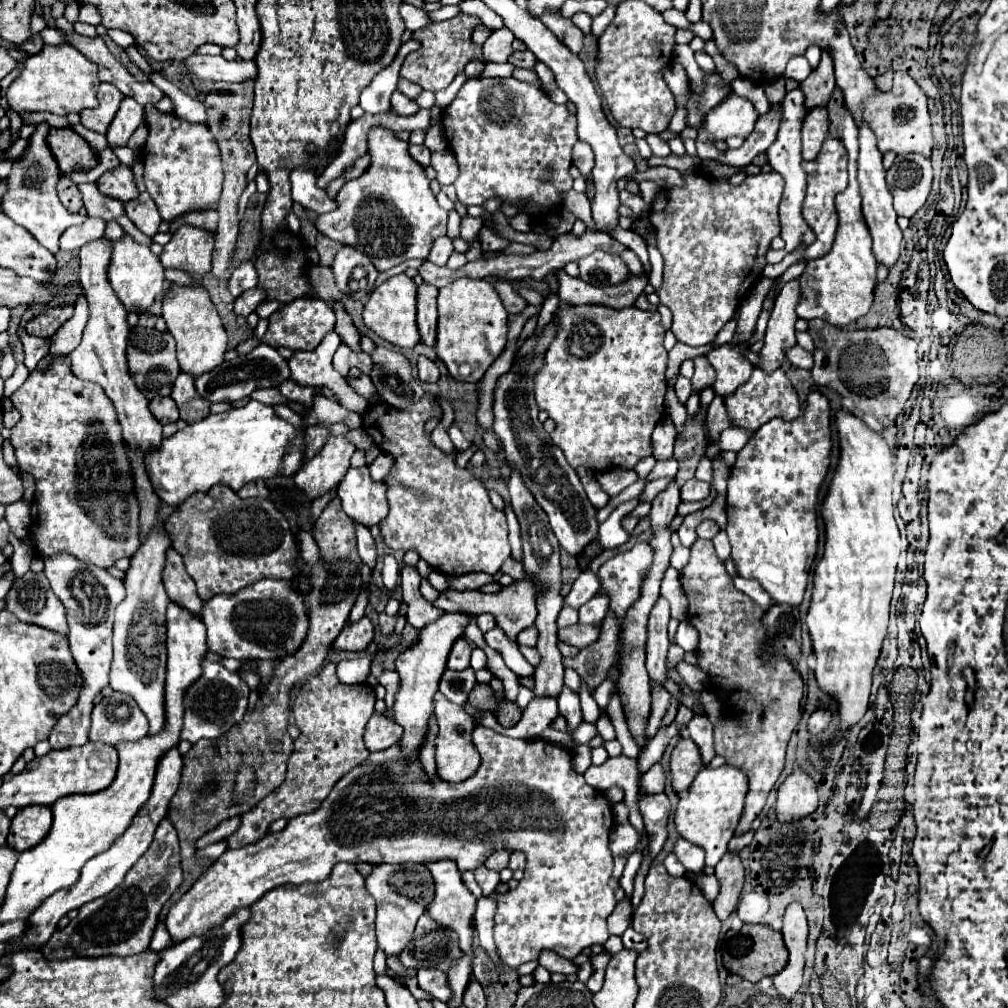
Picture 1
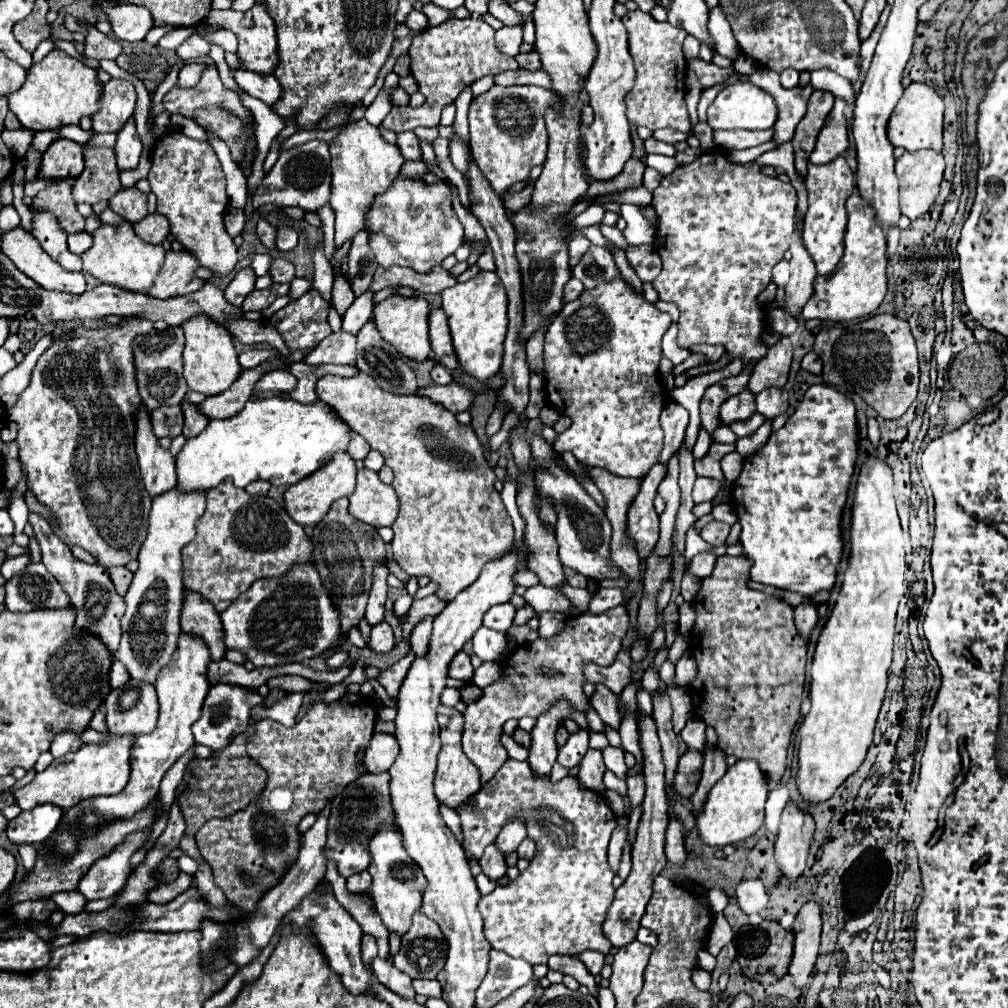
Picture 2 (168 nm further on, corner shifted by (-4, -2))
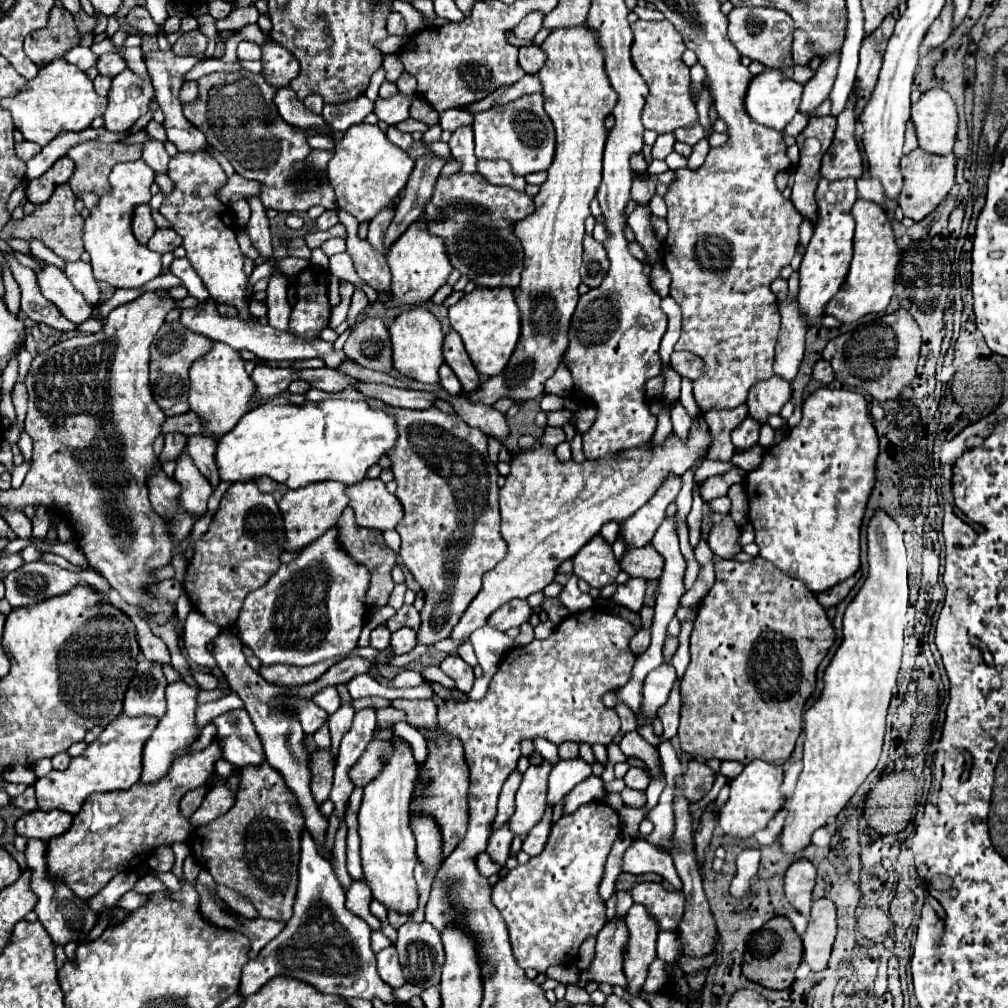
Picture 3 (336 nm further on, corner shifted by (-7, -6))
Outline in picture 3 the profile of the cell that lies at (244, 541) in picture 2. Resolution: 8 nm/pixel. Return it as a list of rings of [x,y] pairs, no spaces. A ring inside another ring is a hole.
[[[253,480],[249,482],[235,482],[229,486],[217,512],[211,518],[209,530],[195,542],[193,558],[187,564],[185,574],[185,592],[197,612],[201,612],[207,620],[219,626],[233,626],[245,596],[251,590],[261,588],[281,566],[279,556],[283,554],[283,516],[277,508],[277,502],[271,494],[261,494]]]

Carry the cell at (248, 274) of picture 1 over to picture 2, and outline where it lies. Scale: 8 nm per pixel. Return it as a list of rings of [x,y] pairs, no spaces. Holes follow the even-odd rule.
[[[248,266],[248,268],[242,268],[234,280],[226,286],[224,290],[224,298],[234,304],[234,306],[240,306],[244,302],[244,298],[254,290],[254,282],[256,282],[256,274],[254,270]]]

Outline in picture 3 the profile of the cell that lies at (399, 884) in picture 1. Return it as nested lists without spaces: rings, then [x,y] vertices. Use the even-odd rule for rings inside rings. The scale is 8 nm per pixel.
[[[393,744],[393,754],[387,758],[383,772],[365,786],[359,810],[359,836],[361,836],[361,866],[373,898],[387,910],[401,916],[411,916],[417,910],[417,882],[413,870],[417,866],[415,838],[409,830],[409,804],[417,766],[407,744]]]

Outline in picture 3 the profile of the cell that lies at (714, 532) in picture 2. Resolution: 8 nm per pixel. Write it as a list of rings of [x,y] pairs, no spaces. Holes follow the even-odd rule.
[[[725,516],[719,524],[711,528],[709,538],[707,538],[709,548],[719,558],[733,558],[737,552],[741,552],[741,548],[737,546],[739,534],[741,534],[739,526],[729,516]]]

